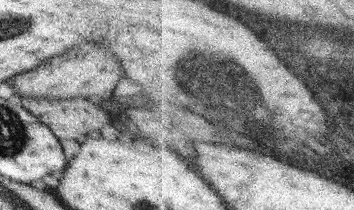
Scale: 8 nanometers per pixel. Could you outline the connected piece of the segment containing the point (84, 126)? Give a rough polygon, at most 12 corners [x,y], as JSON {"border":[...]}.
{"border":[[22,97],[59,139],[98,137],[110,115],[84,97]]}

